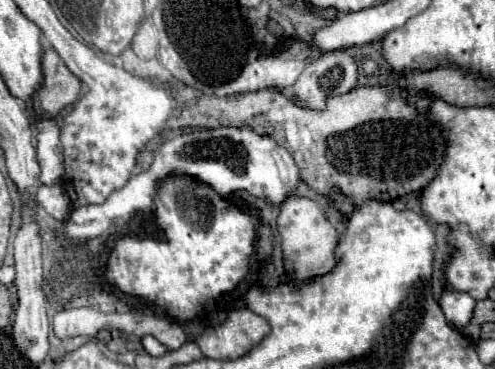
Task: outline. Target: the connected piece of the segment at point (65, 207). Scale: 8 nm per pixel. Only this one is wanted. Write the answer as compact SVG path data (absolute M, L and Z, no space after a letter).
M43 185L39 191L37 191L37 203L49 213L53 215L57 221L65 221L71 213L71 201L69 201L69 195L63 191L61 185Z

